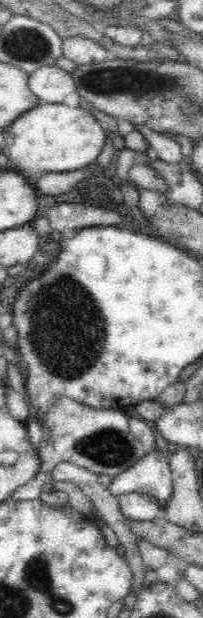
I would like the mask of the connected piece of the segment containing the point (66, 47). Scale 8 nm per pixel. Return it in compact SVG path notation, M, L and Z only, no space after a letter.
M73 35L61 38L63 58L79 64L96 64L104 62L110 58L109 53L96 42L89 40L87 37Z

